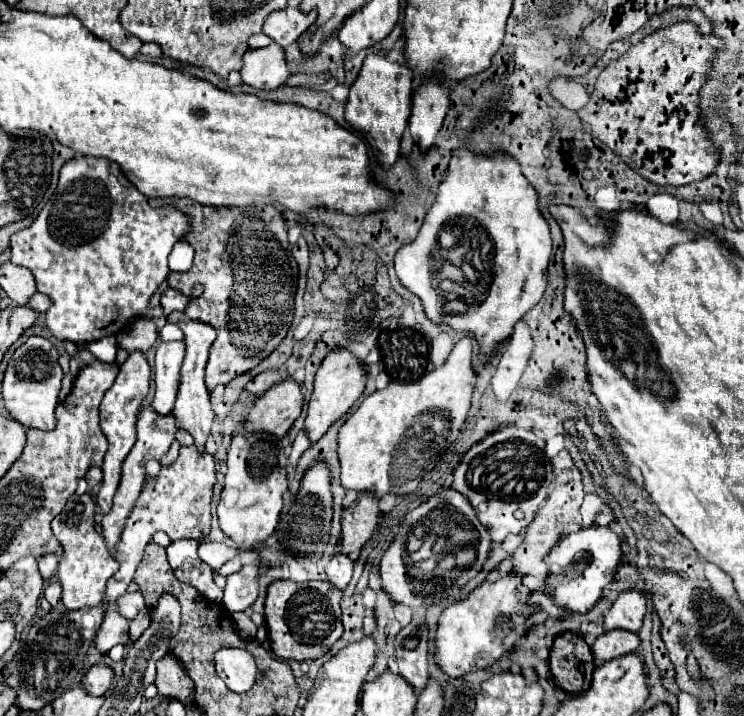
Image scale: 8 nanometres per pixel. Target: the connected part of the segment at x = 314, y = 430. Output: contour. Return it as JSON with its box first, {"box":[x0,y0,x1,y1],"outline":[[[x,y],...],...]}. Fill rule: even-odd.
{"box":[304,348,368,442],"outline":[[[346,348],[330,350],[330,354],[322,360],[322,364],[320,364],[320,368],[316,372],[314,392],[312,392],[312,398],[308,402],[308,414],[306,414],[304,428],[308,432],[310,442],[320,440],[320,436],[354,406],[354,402],[364,392],[366,378],[368,378],[366,364],[362,360],[358,360],[350,350],[346,350]]]}

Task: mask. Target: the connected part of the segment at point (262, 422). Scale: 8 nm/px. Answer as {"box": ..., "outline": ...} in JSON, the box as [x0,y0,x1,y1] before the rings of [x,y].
{"box":[248,378,304,438],"outline":[[[286,378],[256,398],[248,414],[250,432],[270,432],[284,438],[300,416],[304,404],[302,386],[294,378]]]}

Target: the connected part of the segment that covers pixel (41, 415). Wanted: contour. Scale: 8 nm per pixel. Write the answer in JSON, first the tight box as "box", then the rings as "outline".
{"box":[2,336,62,430],"outline":[[[30,336],[10,358],[10,364],[2,382],[2,396],[6,410],[24,426],[52,430],[54,408],[58,404],[58,392],[62,382],[62,368],[58,366],[58,350],[42,336]]]}

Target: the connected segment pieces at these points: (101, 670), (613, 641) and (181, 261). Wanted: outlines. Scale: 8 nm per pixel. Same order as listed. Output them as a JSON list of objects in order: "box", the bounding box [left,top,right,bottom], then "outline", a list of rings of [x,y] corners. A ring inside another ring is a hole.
[{"box":[82,666,114,696],"outline":[[[92,666],[86,672],[86,676],[84,676],[82,682],[84,682],[84,686],[86,686],[86,690],[90,694],[102,696],[110,688],[112,680],[114,680],[114,670],[110,666]]]},{"box":[592,630,640,666],"outline":[[[608,630],[600,634],[592,646],[594,664],[600,666],[606,660],[618,658],[622,654],[630,654],[640,646],[638,634],[630,634],[630,630]]]},{"box":[168,242,194,272],"outline":[[[176,242],[176,246],[172,248],[168,262],[170,262],[170,270],[174,272],[186,272],[192,266],[192,258],[194,258],[194,250],[188,242]]]}]

